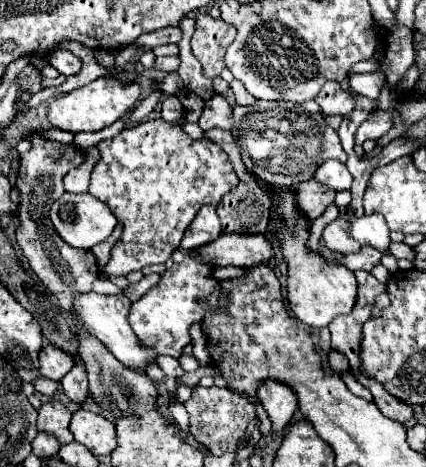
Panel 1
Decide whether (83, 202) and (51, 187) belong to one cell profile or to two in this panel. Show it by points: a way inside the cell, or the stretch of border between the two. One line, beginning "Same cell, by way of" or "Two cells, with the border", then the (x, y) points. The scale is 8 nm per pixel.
Two cells, with the border (65, 192), (64, 195), (53, 202), (50, 209), (50, 221), (57, 234)

